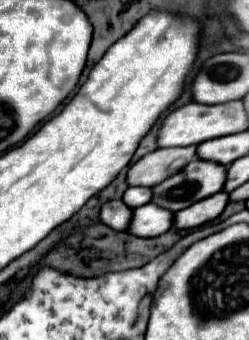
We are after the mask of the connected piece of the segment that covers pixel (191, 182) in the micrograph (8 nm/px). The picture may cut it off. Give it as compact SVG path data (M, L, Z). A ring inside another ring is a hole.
M195 157L187 167L183 167L183 171L171 175L151 189L151 203L177 213L205 197L219 193L225 177L227 171L223 165Z

